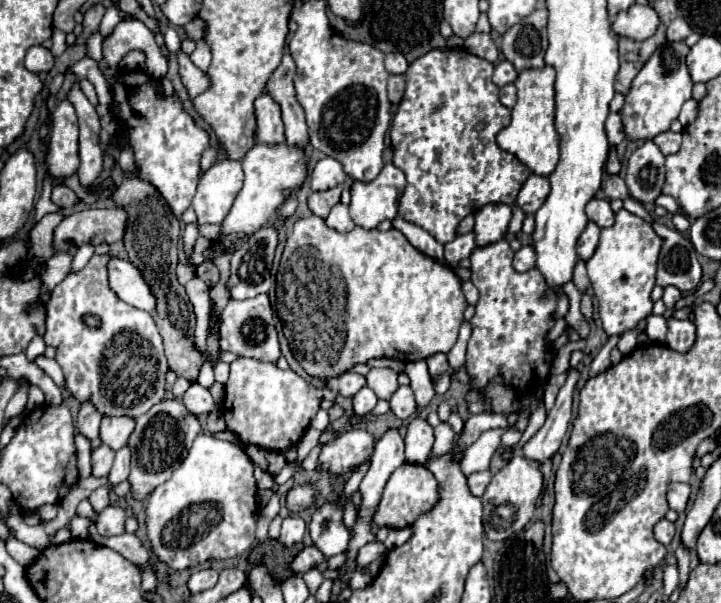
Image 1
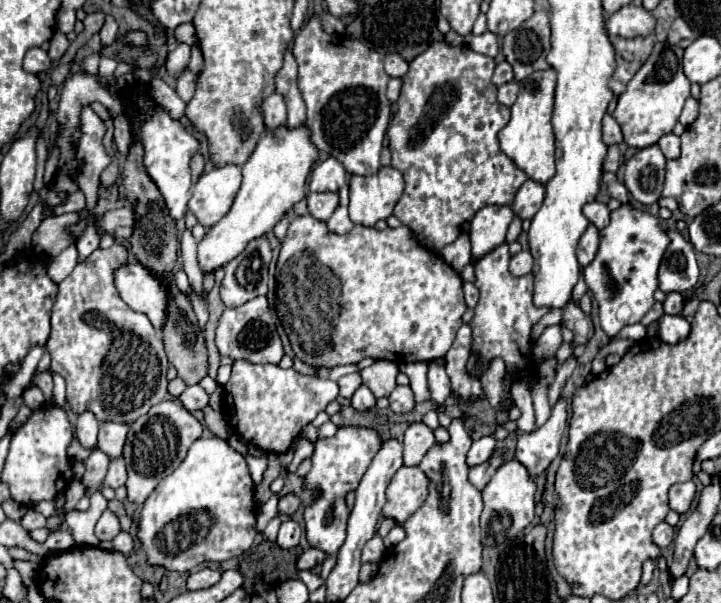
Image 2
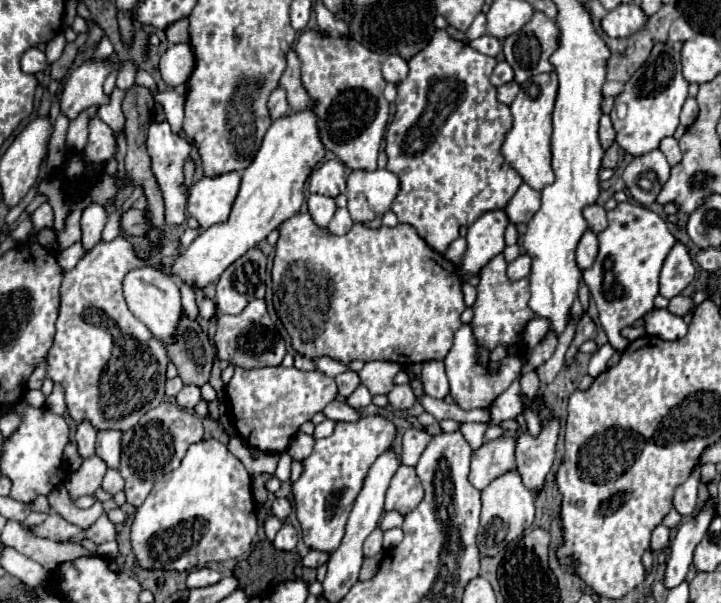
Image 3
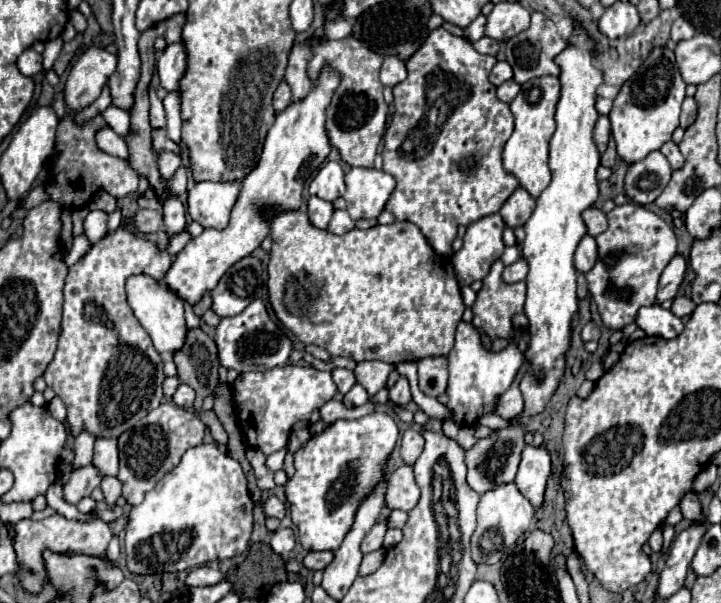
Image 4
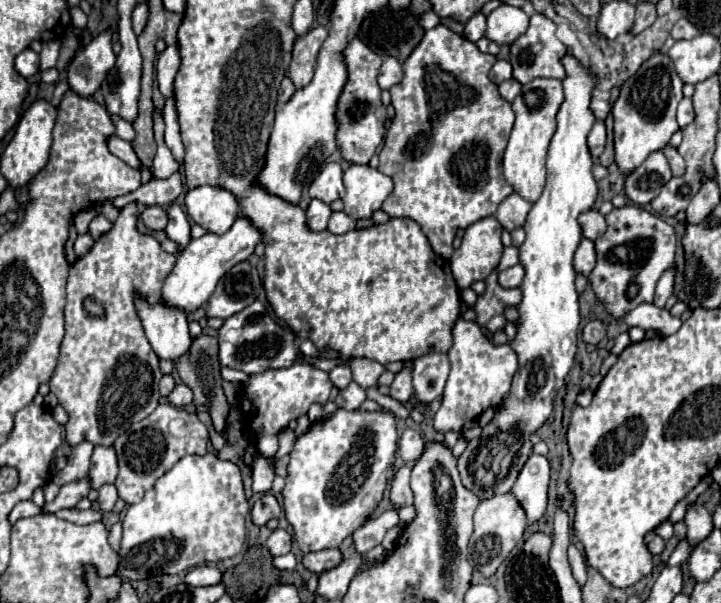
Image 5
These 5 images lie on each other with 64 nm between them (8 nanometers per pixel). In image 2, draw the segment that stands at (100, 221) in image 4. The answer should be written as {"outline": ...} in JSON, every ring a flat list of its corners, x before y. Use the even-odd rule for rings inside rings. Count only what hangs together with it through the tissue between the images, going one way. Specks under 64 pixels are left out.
{"outline":[[82,108,80,116,80,126,82,126,82,142,78,146,76,158,78,158,78,186,86,194,86,214,88,220,94,216,94,206,98,202,98,178,102,170,108,166,108,152,104,148,104,134,106,126,98,118,98,114,90,108],[88,224,88,228,84,228,84,236,80,236,78,240,78,260,86,260,86,256,90,256,100,244,100,234,96,232,96,228,92,228,92,224]]}

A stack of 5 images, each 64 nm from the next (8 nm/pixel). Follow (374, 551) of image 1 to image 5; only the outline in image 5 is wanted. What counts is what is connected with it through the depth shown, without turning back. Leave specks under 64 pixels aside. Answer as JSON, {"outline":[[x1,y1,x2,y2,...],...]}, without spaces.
{"outline":[[392,508,392,510,388,510,388,512,380,514,380,516,370,518,364,526,360,526,360,528,350,536,350,542,352,542,352,546,356,548,356,552,360,552,360,554,364,556,370,548,378,546,378,544,382,542,384,534,386,534,392,526,398,526,398,522,400,522,400,518,398,518,398,508]]}

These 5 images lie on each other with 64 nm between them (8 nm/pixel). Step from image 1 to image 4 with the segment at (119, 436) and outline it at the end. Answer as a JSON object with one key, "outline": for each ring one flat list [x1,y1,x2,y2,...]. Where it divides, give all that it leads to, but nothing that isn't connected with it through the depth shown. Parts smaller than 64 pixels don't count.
{"outline":[[98,438,94,446,94,460,92,464,98,468,98,474,104,476,116,476,118,474,118,446,116,440]]}

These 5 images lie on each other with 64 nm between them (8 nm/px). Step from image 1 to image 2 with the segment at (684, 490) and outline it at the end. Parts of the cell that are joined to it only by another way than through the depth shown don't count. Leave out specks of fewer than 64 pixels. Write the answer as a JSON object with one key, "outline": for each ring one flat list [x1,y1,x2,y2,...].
{"outline":[[694,480,682,482,682,484,674,484,670,488,670,508,676,510,678,514,686,514,692,506,692,500,696,496,696,484]]}

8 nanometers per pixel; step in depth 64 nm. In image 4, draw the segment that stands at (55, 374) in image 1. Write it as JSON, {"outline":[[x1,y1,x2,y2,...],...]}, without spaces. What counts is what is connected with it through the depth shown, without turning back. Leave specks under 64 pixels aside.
{"outline":[[58,396,48,404,48,410,52,412,52,416,54,416,56,420,66,422,66,408,64,408,64,404,62,404,62,400,60,400]]}

